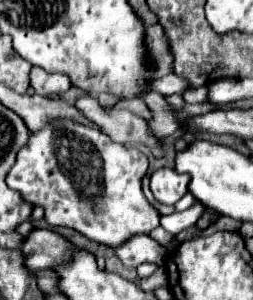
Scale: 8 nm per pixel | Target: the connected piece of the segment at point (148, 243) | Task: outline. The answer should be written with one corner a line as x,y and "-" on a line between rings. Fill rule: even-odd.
132,236
128,244
120,244
114,248
114,254
122,260
122,264
136,268
144,262
152,262
156,266
164,266
166,262
166,248
160,246
150,236

